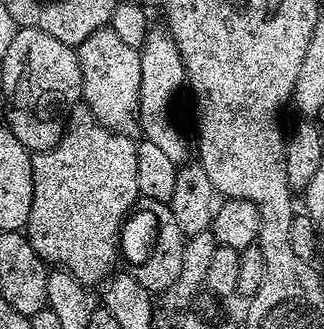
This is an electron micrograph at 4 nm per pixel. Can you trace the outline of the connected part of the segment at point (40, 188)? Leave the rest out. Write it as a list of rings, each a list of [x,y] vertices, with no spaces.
[[[81,103],[74,106],[69,113],[64,134],[57,145],[50,151],[32,154],[34,195],[26,226],[28,242],[49,266],[67,269],[68,273],[74,275],[74,279],[78,279],[85,287],[96,284],[99,286],[107,282],[113,272],[112,264],[116,259],[118,261],[120,234],[125,218],[140,197],[137,142],[132,140],[129,134],[115,133],[98,123],[88,106]]]

